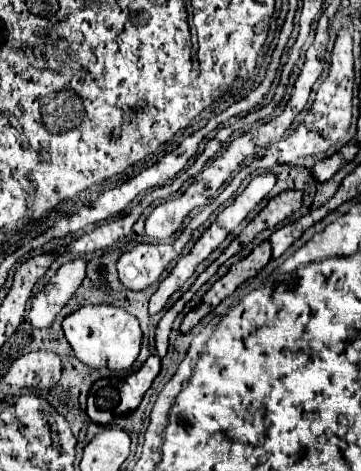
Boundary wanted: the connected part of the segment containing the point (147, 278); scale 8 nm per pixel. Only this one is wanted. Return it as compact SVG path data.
M237 174L215 200L190 221L188 226L173 243L140 243L140 245L134 245L134 247L130 247L128 251L124 251L124 253L120 255L120 259L118 259L118 265L116 265L116 267L118 267L118 277L120 277L122 285L128 287L128 289L132 289L132 291L138 291L138 289L146 289L146 287L150 287L152 283L156 283L156 281L160 279L162 271L166 269L166 265L168 265L172 259L180 257L183 248L191 240L193 231L201 227L201 225L204 225L219 206L223 205L234 196L241 185L242 178L241 175Z

